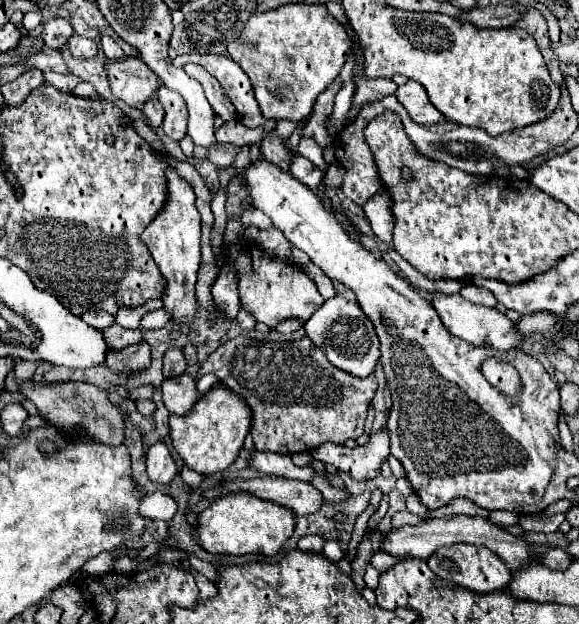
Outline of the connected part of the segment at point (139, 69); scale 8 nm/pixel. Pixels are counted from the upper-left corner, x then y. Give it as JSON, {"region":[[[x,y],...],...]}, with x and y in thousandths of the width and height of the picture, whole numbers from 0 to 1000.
{"region":[[[242,93],[187,99],[183,122],[193,151],[228,173],[245,173],[249,160],[263,157],[276,138],[269,119]]]}

